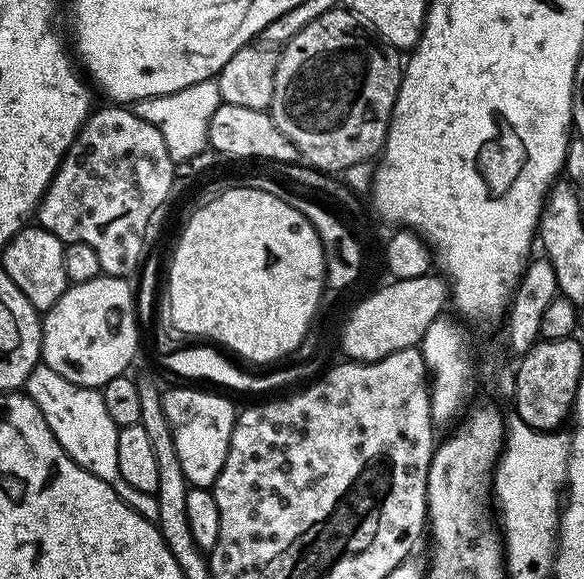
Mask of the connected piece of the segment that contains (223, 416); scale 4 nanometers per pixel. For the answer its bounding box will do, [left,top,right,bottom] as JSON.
[163,385,235,488]

